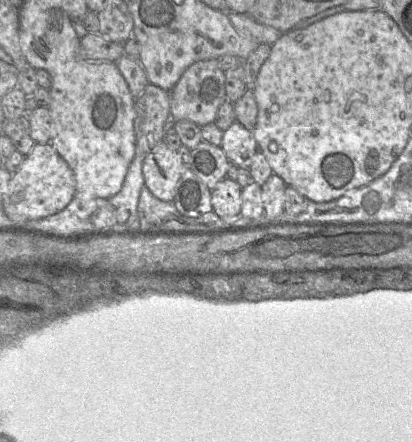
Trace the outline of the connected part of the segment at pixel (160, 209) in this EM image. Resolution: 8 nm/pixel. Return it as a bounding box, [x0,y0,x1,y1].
[137,185,230,233]

